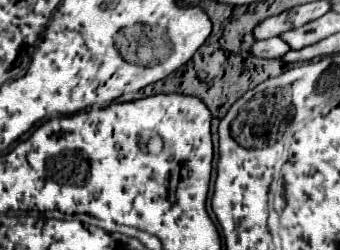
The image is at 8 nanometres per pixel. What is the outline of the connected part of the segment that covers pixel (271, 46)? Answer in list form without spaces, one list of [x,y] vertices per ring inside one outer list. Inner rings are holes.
[[[270,38],[264,42],[256,42],[252,46],[252,54],[258,58],[282,58],[284,54],[288,54],[290,46],[282,40],[282,38]]]

